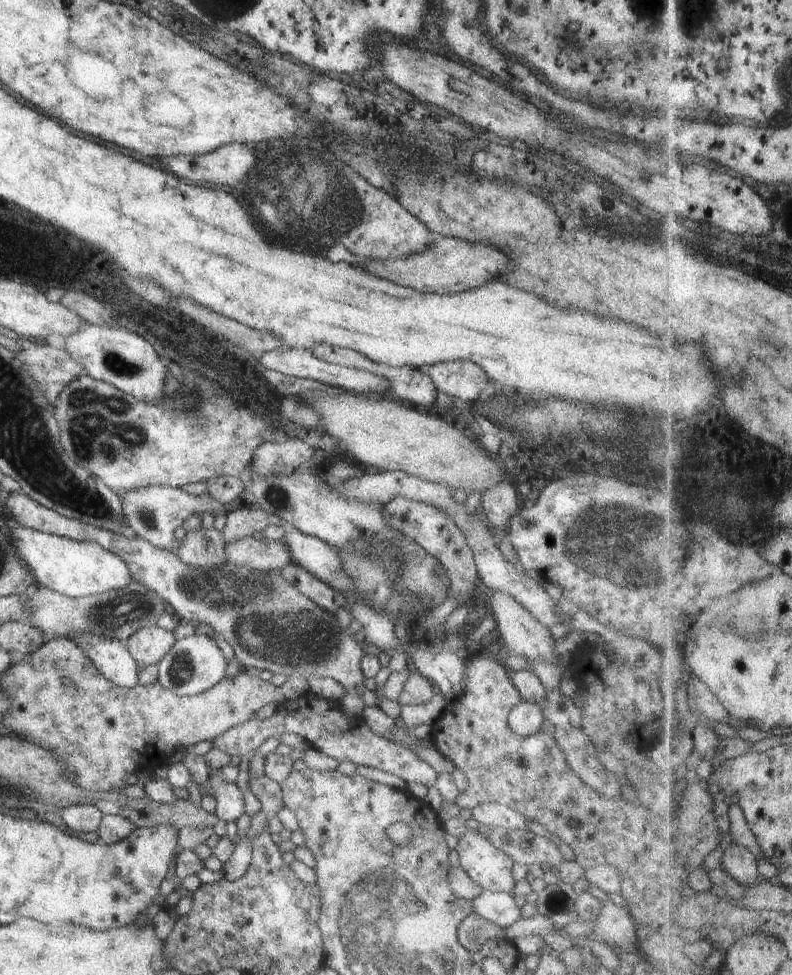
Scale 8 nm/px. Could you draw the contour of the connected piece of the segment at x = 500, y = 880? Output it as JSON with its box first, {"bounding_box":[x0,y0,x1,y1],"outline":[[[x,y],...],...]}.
{"bounding_box":[456,830,516,894],"outline":[[[474,830],[459,837],[456,849],[460,858],[459,866],[484,891],[513,894],[516,880],[512,867],[515,862],[504,852],[494,848]]]}

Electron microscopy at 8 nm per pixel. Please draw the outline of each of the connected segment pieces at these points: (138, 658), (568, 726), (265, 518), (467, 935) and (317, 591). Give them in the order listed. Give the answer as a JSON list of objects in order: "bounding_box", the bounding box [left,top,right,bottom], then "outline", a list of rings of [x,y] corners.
[{"bounding_box":[126,627,176,669],"outline":[[[150,627],[136,632],[126,643],[132,659],[139,669],[157,665],[172,646],[176,639],[172,631],[161,627]]]},{"bounding_box":[542,691,622,798],"outline":[[[548,691],[546,694],[545,705],[542,708],[543,717],[549,722],[553,728],[551,736],[565,754],[568,766],[586,783],[592,790],[598,794],[604,794],[608,798],[616,798],[620,796],[620,788],[622,784],[618,782],[618,778],[613,772],[608,772],[604,765],[597,758],[597,748],[590,740],[590,737],[583,731],[581,710],[574,703],[565,697],[561,691]]]},{"bounding_box":[220,503,286,546],"outline":[[[249,503],[237,508],[233,505],[227,514],[225,527],[220,533],[226,546],[234,539],[246,538],[255,531],[262,531],[265,526],[272,524],[286,527],[282,519],[278,519],[274,514],[268,515],[258,506]]]},{"bounding_box":[457,914,506,953],"outline":[[[478,914],[468,915],[466,920],[462,920],[457,928],[457,937],[462,946],[466,946],[466,950],[474,953],[474,950],[481,950],[482,944],[487,940],[506,940],[506,931],[500,926],[496,926],[493,922],[480,918]]]},{"bounding_box":[281,562,346,616],"outline":[[[292,562],[281,575],[291,582],[302,594],[311,598],[318,606],[326,612],[335,616],[336,608],[346,600],[338,591],[323,583],[319,578],[310,574],[305,568]]]}]

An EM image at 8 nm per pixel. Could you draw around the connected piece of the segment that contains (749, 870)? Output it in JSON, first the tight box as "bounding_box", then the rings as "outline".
{"bounding_box":[720,843,761,888],"outline":[[[732,843],[723,850],[722,859],[720,868],[736,880],[739,886],[750,888],[756,881],[761,880],[758,872],[759,858],[746,846]]]}

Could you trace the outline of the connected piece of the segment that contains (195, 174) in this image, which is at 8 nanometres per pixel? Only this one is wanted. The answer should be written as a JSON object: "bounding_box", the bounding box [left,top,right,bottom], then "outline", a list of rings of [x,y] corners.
{"bounding_box":[166,144,256,186],"outline":[[[230,144],[206,156],[168,158],[166,164],[182,180],[236,186],[246,180],[248,172],[256,166],[256,158],[246,146]]]}

